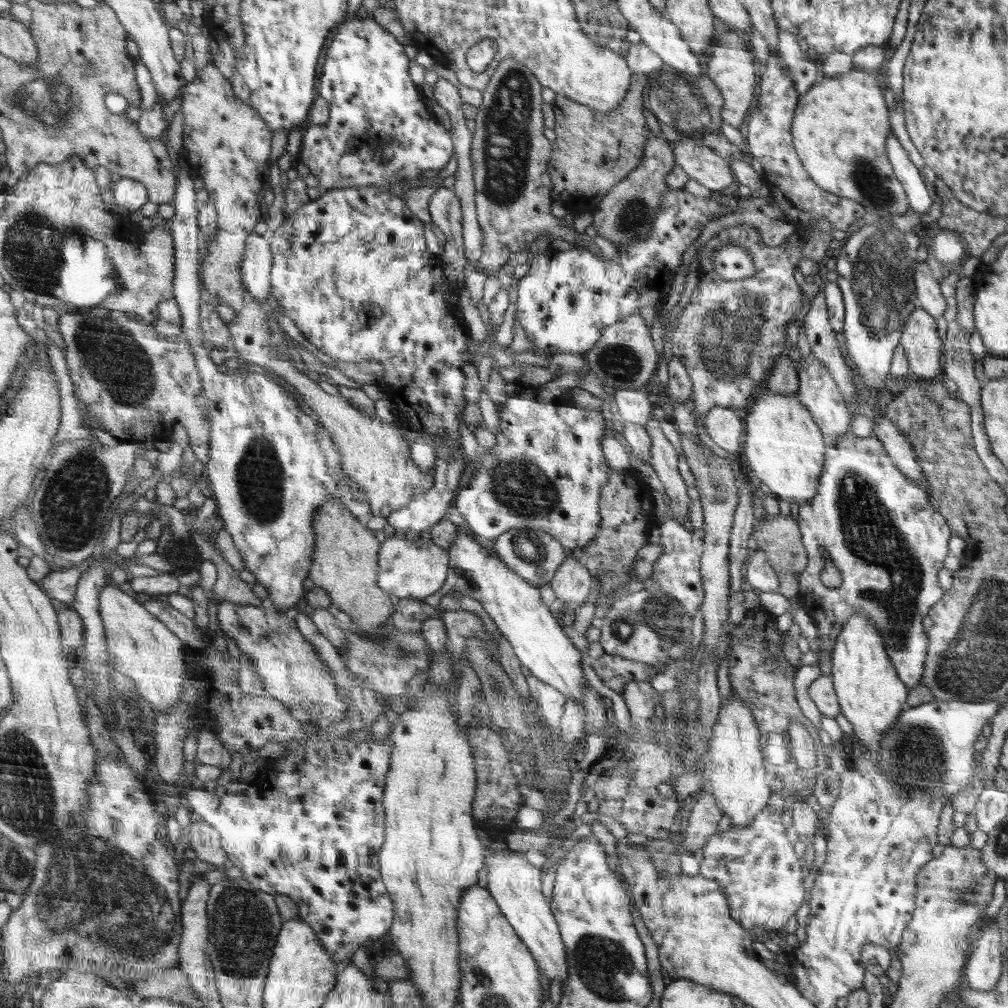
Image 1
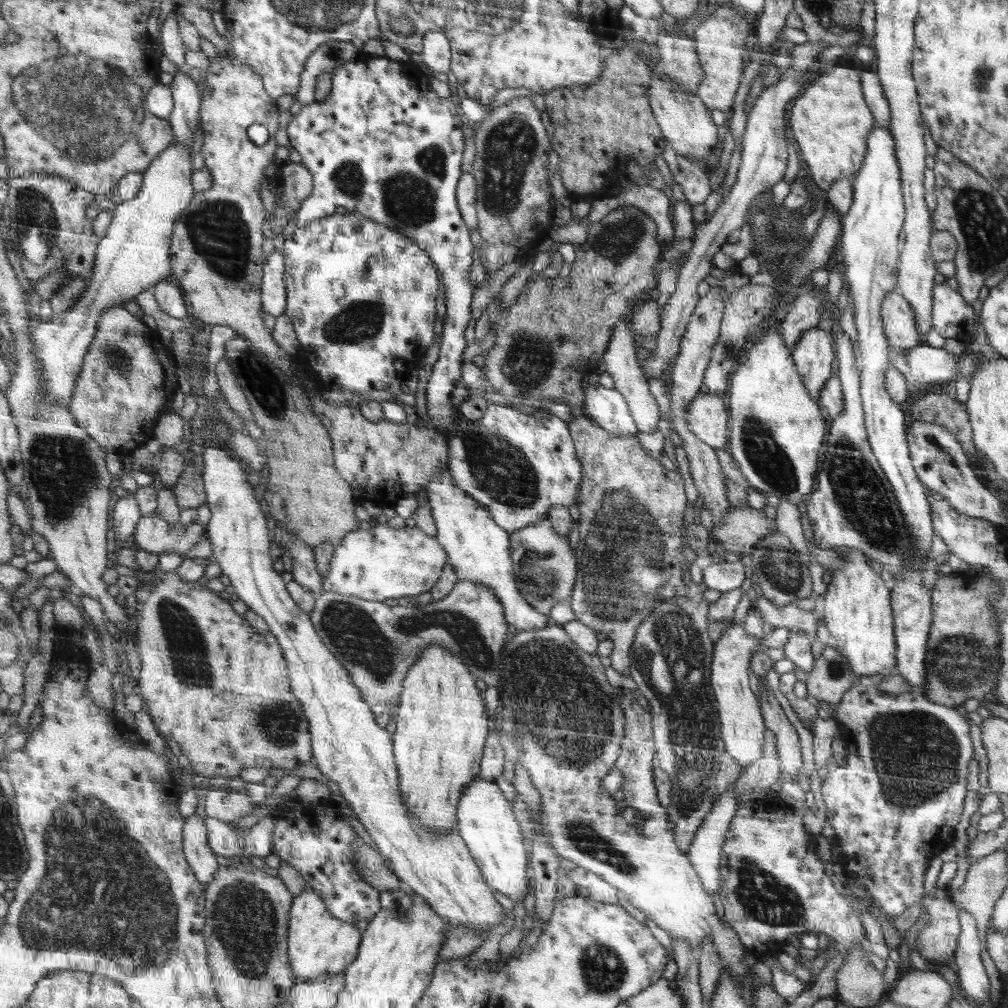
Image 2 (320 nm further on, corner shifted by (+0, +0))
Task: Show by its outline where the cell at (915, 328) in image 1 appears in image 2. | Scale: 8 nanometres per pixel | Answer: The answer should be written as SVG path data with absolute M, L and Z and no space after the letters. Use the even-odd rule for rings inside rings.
M897 291L890 292L885 299L882 321L885 322L885 333L893 351L904 353L920 346L922 332L916 313L910 302Z

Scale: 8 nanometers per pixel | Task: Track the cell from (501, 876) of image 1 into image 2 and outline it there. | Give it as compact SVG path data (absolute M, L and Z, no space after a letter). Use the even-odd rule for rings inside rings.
M474 780L460 798L457 810L459 835L481 867L485 881L493 891L501 892L514 902L522 902L526 896L526 870L528 856L520 826L514 818L513 804L503 796L497 784L491 780Z

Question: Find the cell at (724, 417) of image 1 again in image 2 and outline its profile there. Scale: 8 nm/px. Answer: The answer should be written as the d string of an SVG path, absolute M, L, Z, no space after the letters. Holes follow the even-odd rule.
M699 394L690 404L686 424L690 432L715 449L722 449L728 442L728 412L722 402L724 398L708 394Z

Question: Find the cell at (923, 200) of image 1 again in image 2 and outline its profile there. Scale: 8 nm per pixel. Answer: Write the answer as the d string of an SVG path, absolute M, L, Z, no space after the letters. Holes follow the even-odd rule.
M868 67L862 71L860 78L862 78L862 92L864 92L864 98L866 98L868 108L874 114L876 126L890 127L891 110L878 75L872 67Z

